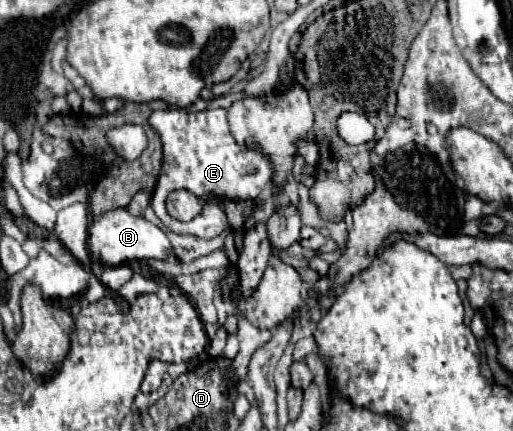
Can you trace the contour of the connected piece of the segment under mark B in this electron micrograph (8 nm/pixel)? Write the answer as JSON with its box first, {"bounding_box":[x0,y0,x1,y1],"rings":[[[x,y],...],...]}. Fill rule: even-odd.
{"bounding_box":[88,207,172,265],"rings":[[[118,207],[94,217],[88,229],[88,247],[92,259],[102,265],[120,265],[132,259],[168,259],[172,255],[172,245],[166,233],[142,215],[134,217],[128,207]]]}

